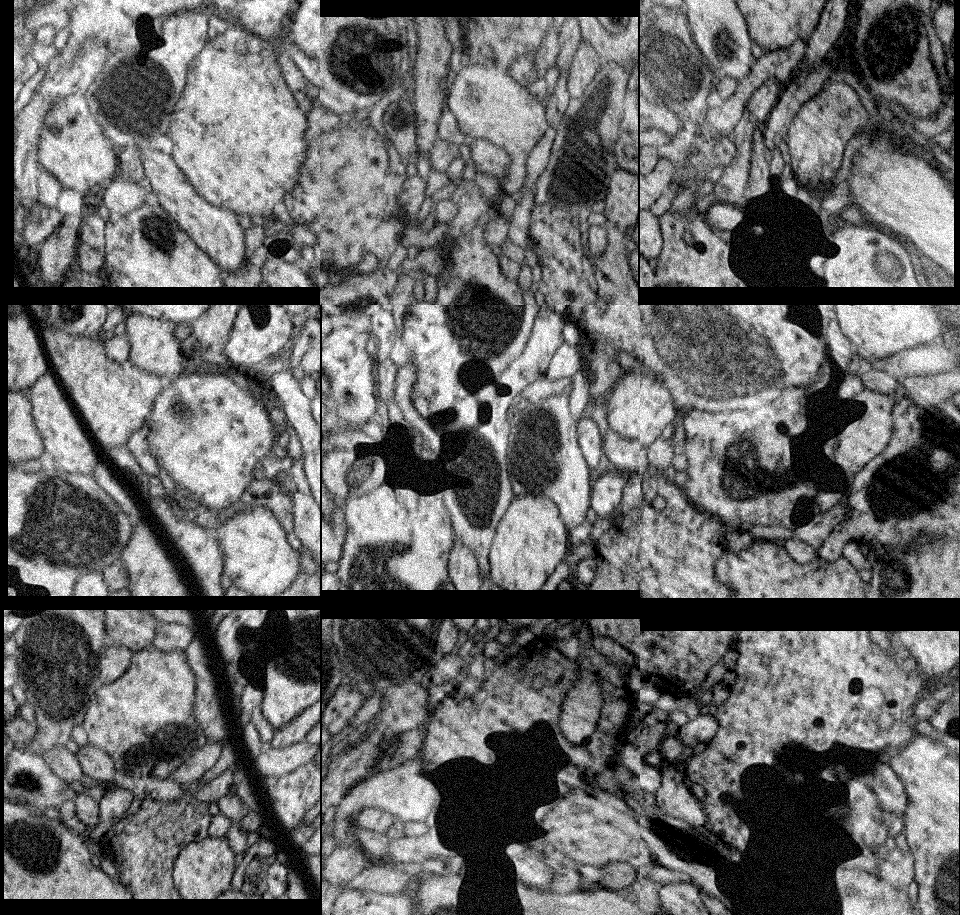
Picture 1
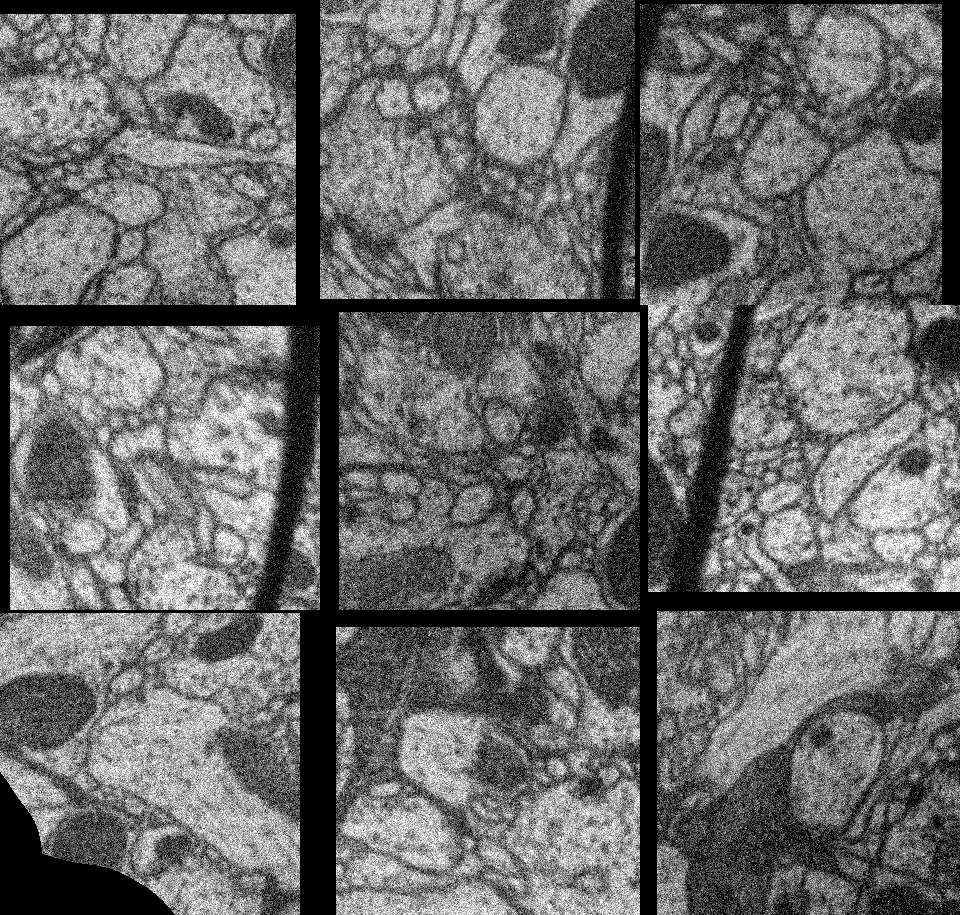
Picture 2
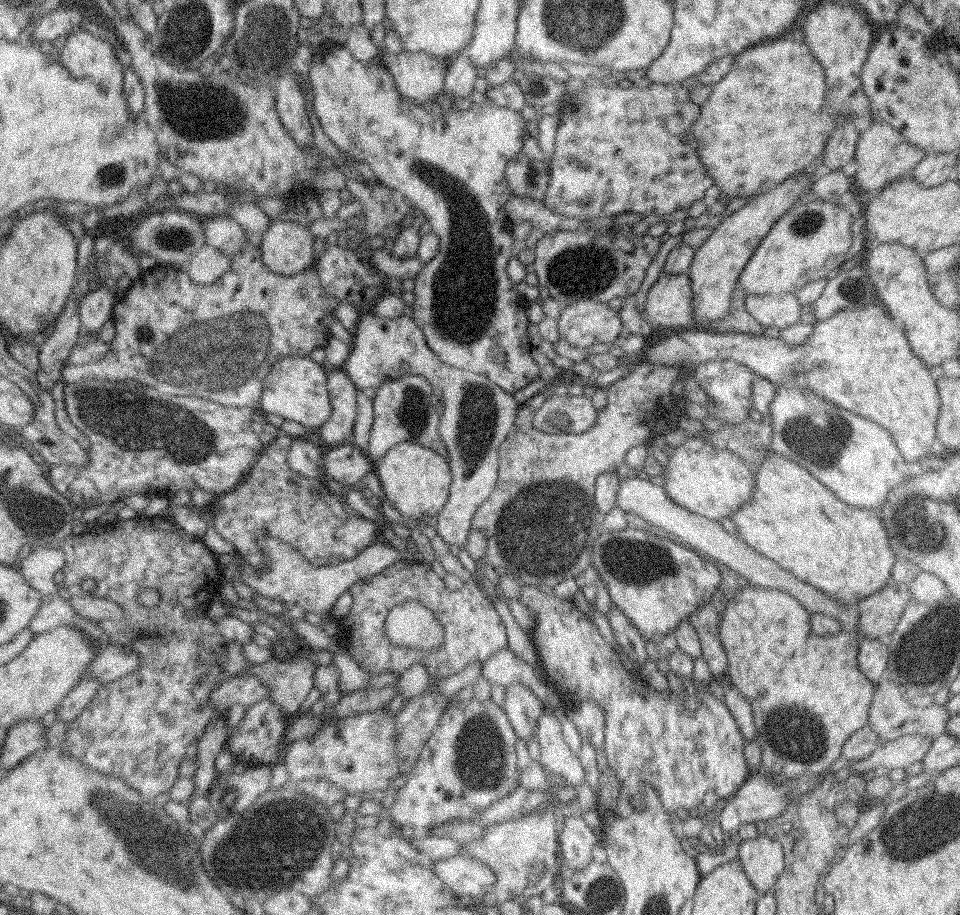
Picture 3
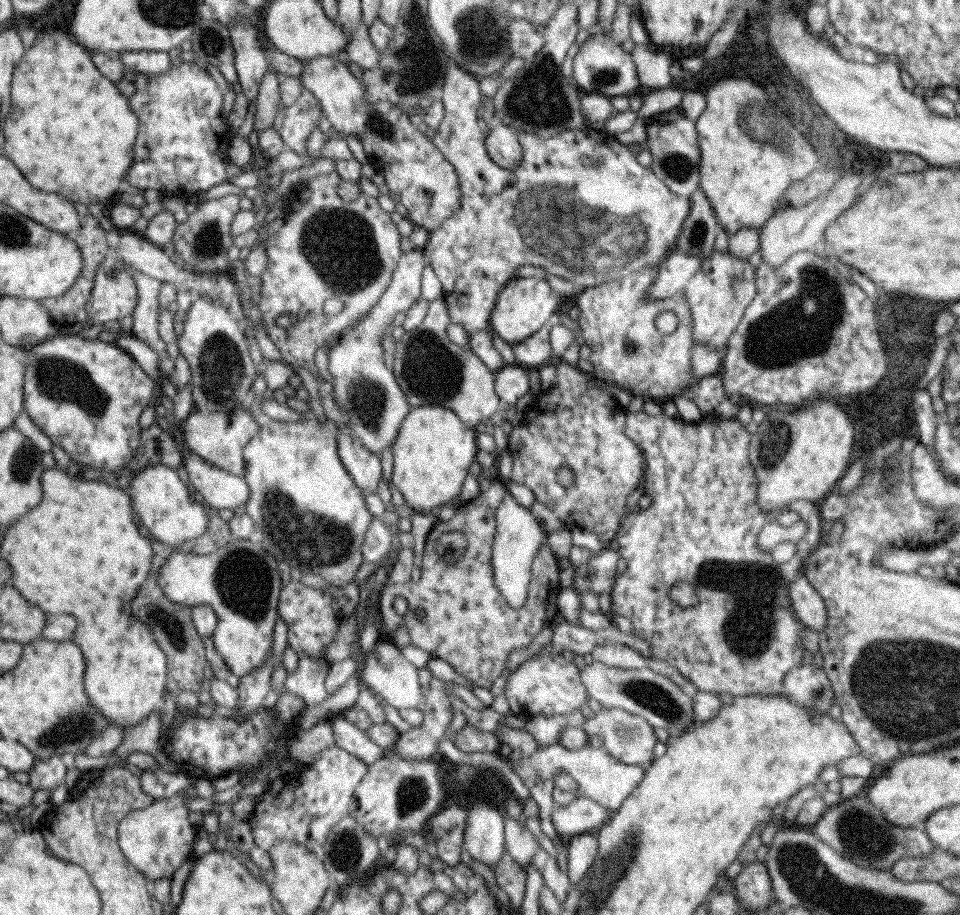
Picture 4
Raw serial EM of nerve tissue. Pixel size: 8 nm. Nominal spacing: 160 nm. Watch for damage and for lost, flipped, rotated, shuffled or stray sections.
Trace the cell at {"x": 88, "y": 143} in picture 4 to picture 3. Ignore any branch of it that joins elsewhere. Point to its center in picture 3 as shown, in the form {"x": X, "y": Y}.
{"x": 764, "y": 127}

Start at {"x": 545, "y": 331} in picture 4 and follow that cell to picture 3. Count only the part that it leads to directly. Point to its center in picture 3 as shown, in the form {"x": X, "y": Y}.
{"x": 343, "y": 392}

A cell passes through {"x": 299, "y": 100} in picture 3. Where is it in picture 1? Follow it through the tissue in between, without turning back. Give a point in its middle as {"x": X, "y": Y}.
{"x": 718, "y": 329}

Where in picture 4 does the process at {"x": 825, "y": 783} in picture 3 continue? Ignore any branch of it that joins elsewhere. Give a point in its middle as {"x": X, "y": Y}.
{"x": 83, "y": 830}

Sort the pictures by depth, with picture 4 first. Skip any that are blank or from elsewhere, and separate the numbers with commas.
4, 1, 2, 3

